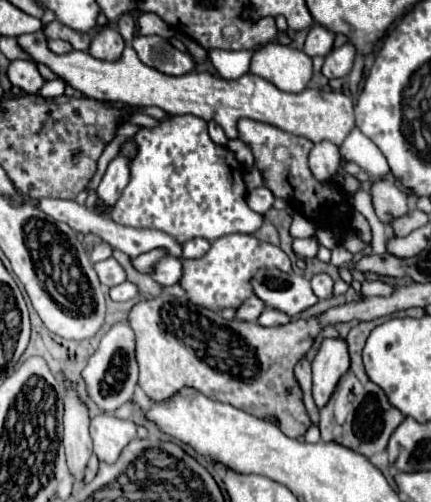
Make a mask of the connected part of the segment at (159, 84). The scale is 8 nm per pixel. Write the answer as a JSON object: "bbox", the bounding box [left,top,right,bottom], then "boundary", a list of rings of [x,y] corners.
{"bbox":[17,31,355,145],"boundary":[[[43,31],[17,37],[19,45],[33,57],[33,61],[49,65],[65,83],[73,85],[85,97],[97,101],[121,101],[129,107],[161,107],[171,115],[197,115],[205,121],[217,121],[223,127],[227,139],[237,139],[237,121],[243,117],[275,125],[283,131],[309,137],[313,143],[323,139],[341,145],[347,133],[355,127],[353,101],[343,91],[305,89],[301,93],[279,91],[269,81],[245,73],[239,79],[221,79],[211,73],[187,73],[181,77],[161,75],[141,63],[131,45],[125,47],[119,61],[99,61],[83,51],[71,51],[67,55],[53,55],[47,49],[47,37]]]}

